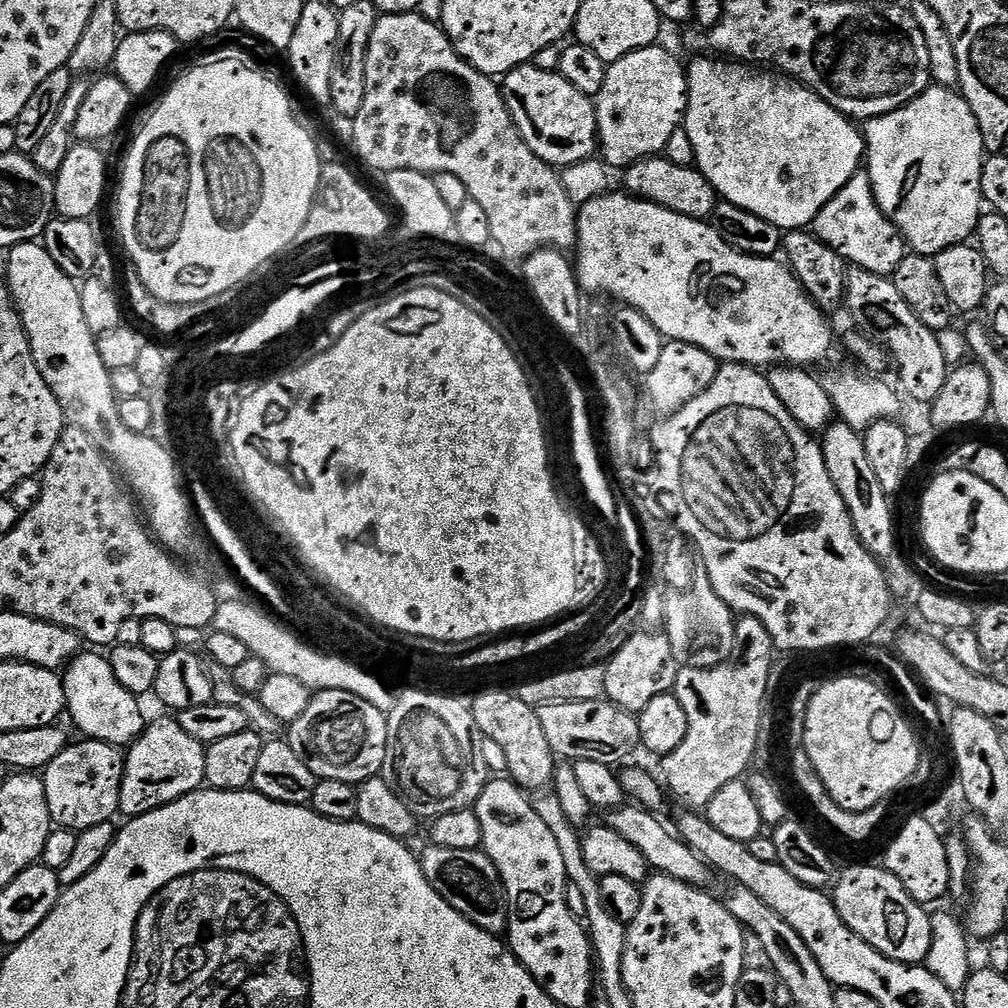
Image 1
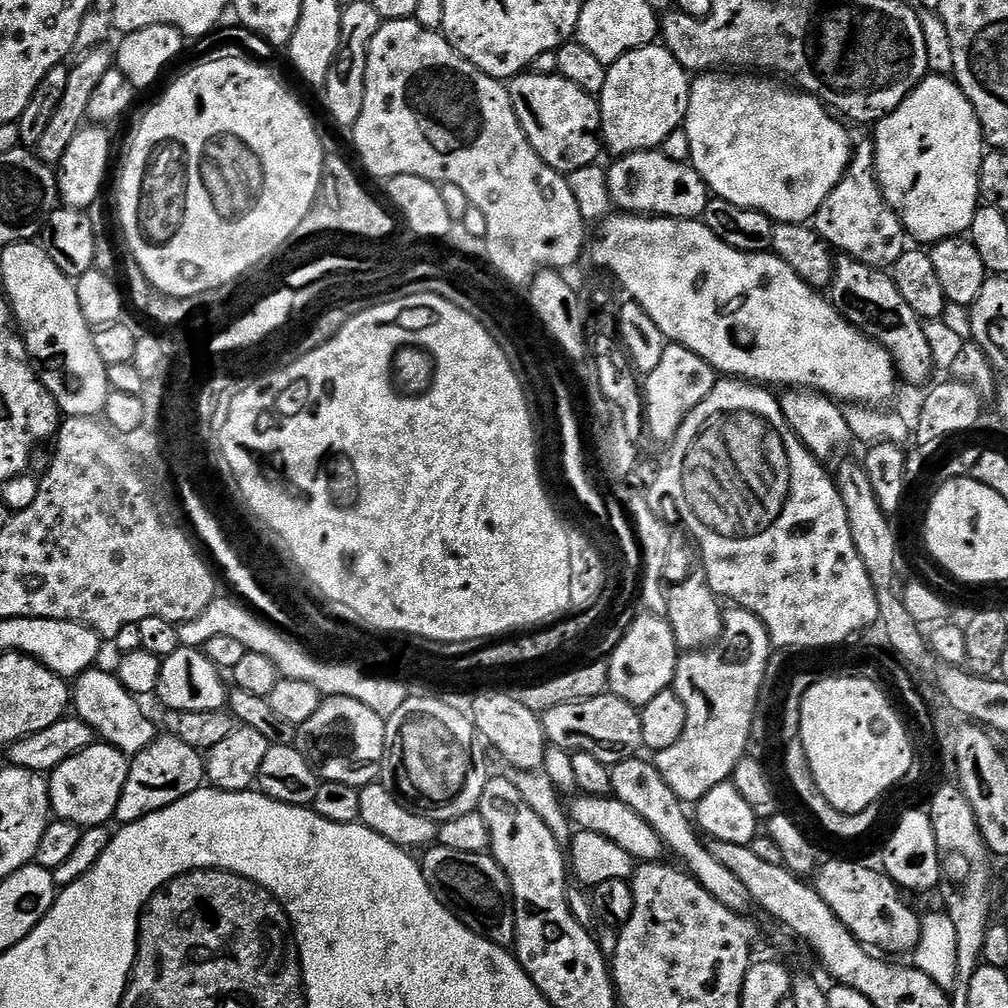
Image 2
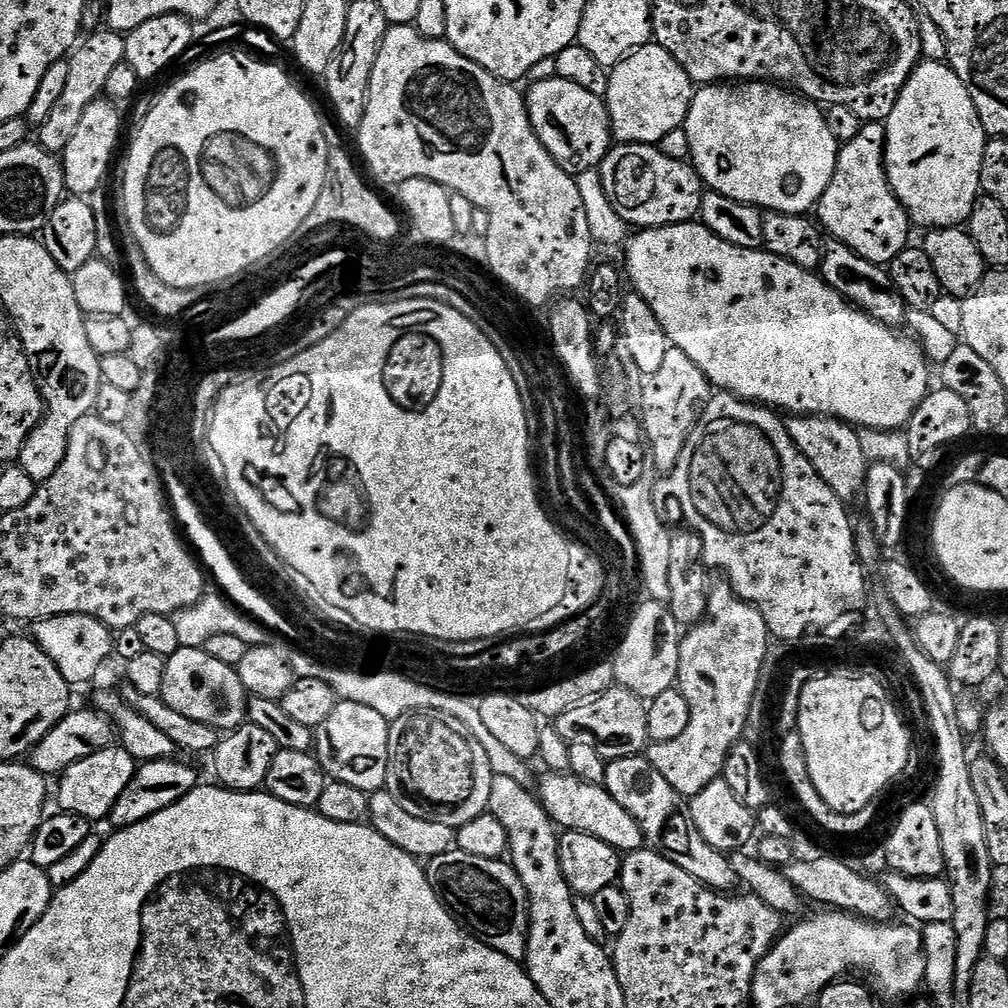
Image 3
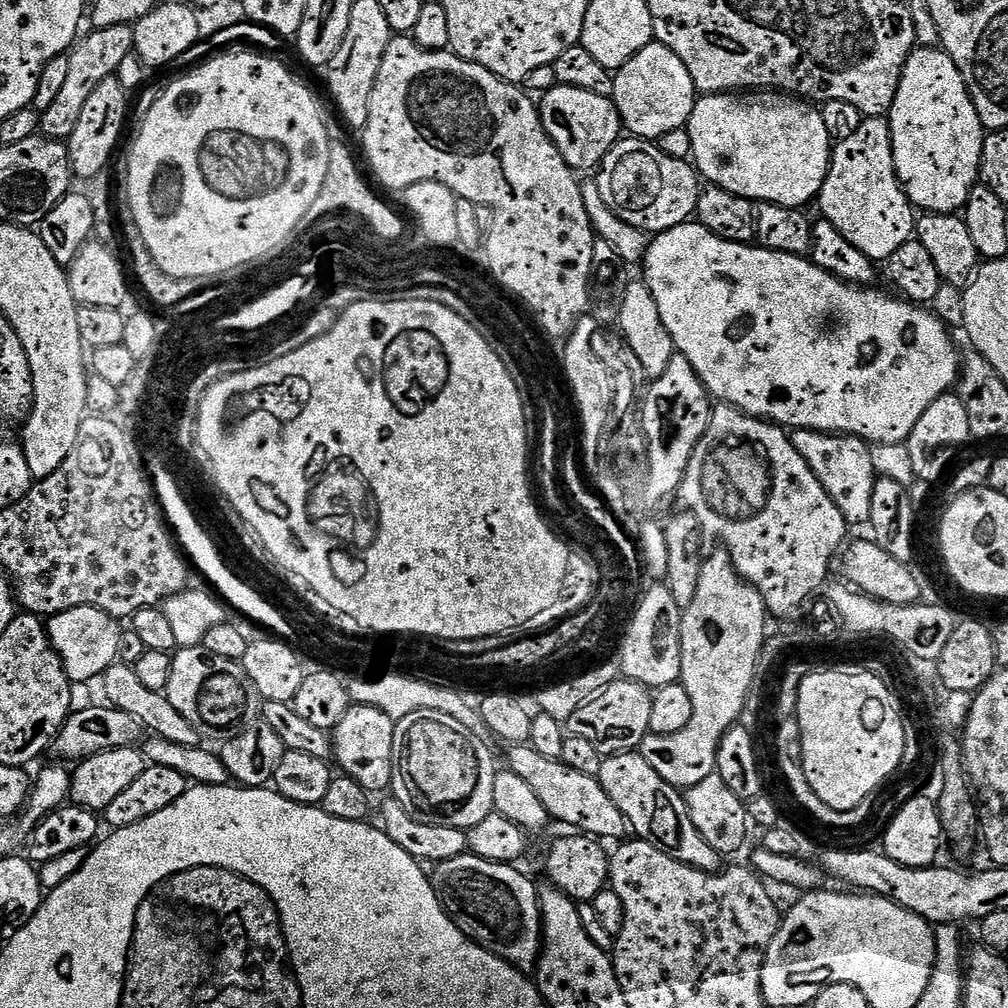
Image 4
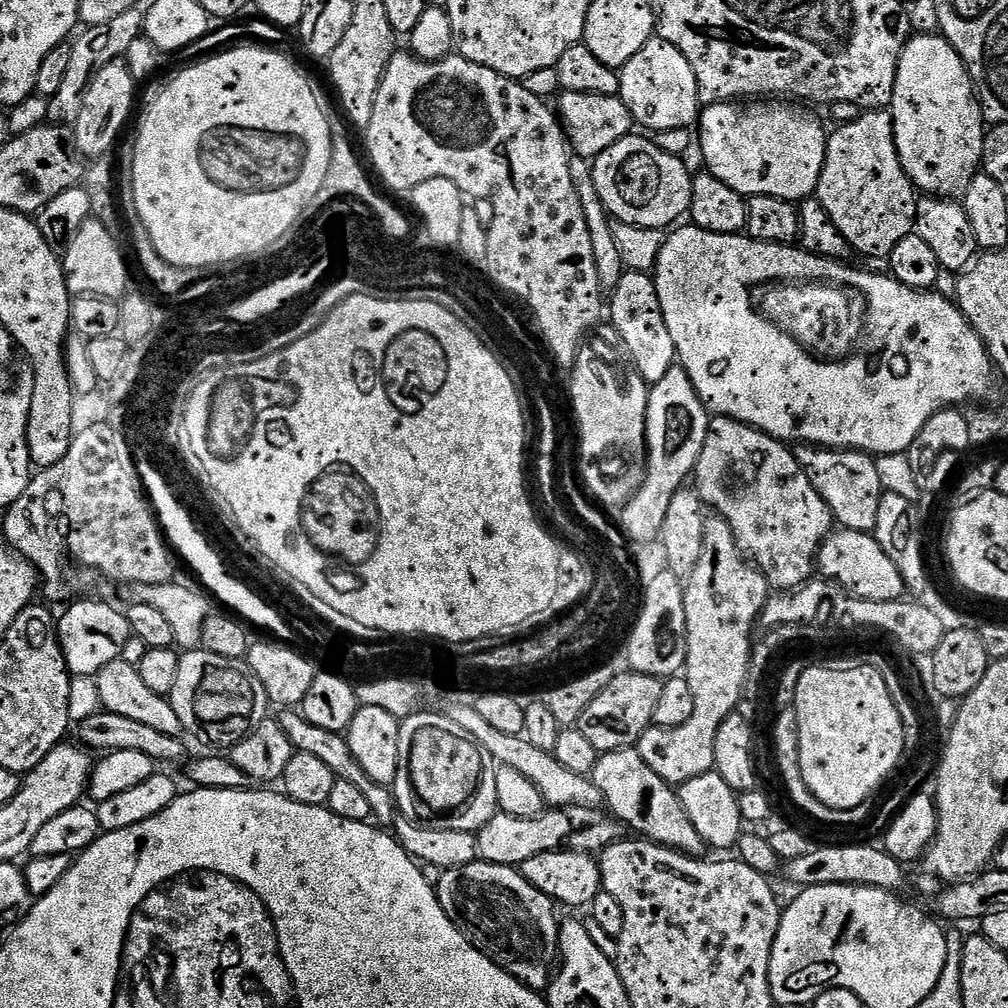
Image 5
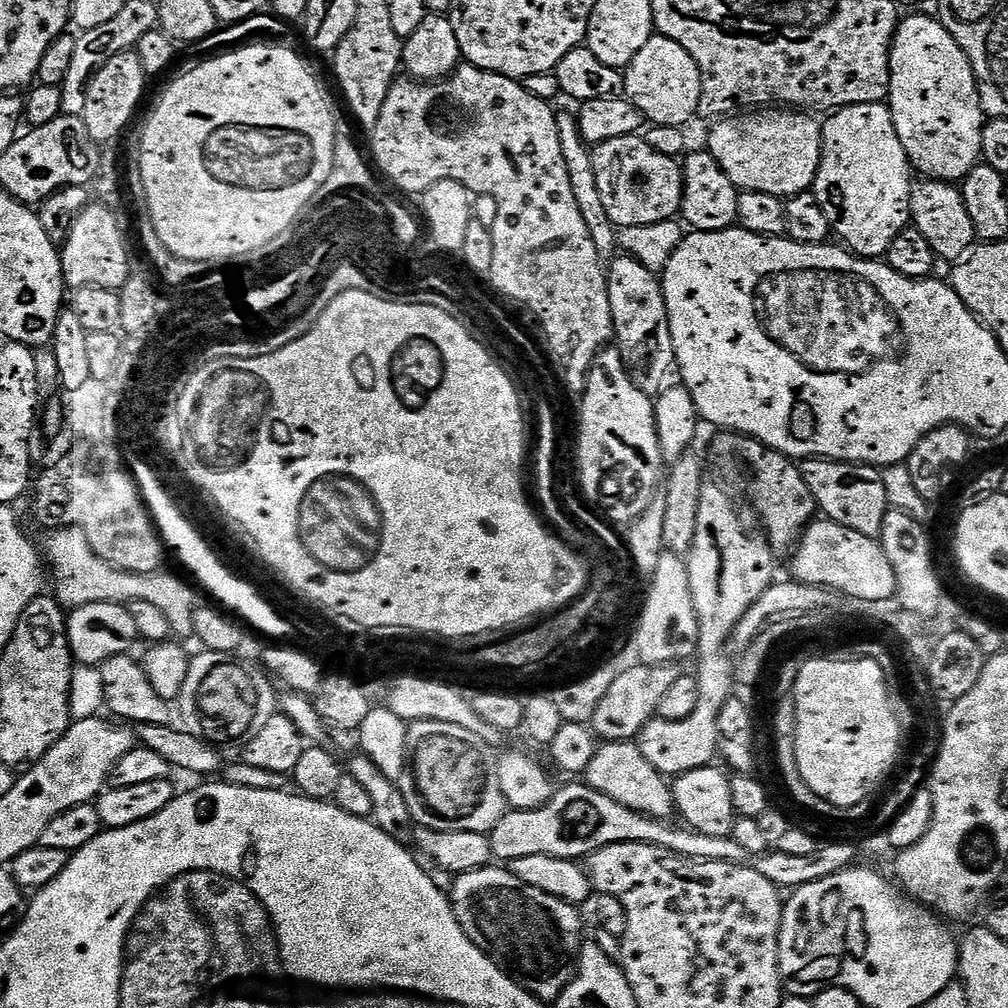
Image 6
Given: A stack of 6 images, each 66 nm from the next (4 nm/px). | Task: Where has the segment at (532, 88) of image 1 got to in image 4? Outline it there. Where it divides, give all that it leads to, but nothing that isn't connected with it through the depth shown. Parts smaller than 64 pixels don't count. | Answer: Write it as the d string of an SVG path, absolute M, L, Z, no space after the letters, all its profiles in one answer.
M557 84L543 93L538 107L546 134L550 134L554 146L558 146L558 154L562 154L562 158L577 174L599 169L606 154L622 139L620 115L611 96L590 94L590 90Z

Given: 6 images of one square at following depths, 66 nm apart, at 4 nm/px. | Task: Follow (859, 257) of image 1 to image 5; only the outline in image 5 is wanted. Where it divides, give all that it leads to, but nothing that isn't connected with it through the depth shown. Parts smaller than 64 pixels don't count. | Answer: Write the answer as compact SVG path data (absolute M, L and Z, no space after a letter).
M865 111L857 120L842 125L836 133L833 131L829 135L824 169L814 196L822 202L826 214L830 214L842 238L850 242L853 253L860 255L861 252L864 256L887 258L904 238L913 235L916 227L918 192L913 188L912 180L904 172L902 162L898 158L892 118L887 111Z

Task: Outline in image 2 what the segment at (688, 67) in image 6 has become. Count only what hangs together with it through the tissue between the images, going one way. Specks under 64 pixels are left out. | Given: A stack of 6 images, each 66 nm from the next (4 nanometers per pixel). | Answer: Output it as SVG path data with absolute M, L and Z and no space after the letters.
M653 42L615 60L613 64L608 65L606 86L602 86L598 97L603 147L607 151L609 148L613 152L611 155L616 158L631 152L659 149L666 142L666 138L683 125L691 88L689 73L676 61L674 54L670 54L670 50L659 43Z

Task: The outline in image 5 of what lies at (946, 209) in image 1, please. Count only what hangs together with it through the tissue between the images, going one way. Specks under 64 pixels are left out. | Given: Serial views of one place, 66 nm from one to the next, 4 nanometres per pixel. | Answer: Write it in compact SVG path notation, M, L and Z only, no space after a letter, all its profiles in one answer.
M913 35L909 39L908 44L902 50L900 61L898 62L898 70L896 71L896 85L894 86L894 94L890 105L890 115L892 118L892 129L894 130L894 138L896 139L896 149L898 150L898 158L902 162L904 172L912 180L913 188L921 193L927 194L932 198L960 198L968 191L972 184L972 179L978 175L982 168L984 158L984 134L986 131L986 121L980 106L979 99L976 95L976 89L972 87L972 79L968 76L968 68L962 62L962 58L954 50L954 46L950 46L950 42L944 39L943 35Z

